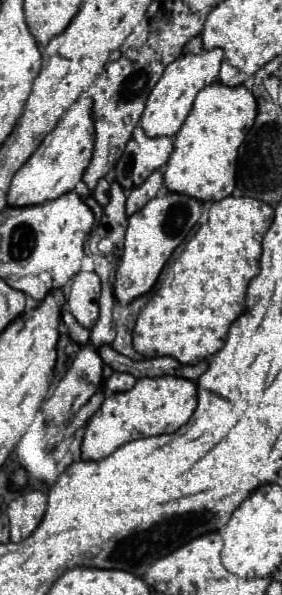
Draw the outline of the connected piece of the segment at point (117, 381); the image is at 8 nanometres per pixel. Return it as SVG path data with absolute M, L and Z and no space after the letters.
M114 372L108 380L106 380L106 390L108 392L126 392L136 384L136 378L132 374L122 374L122 372Z

